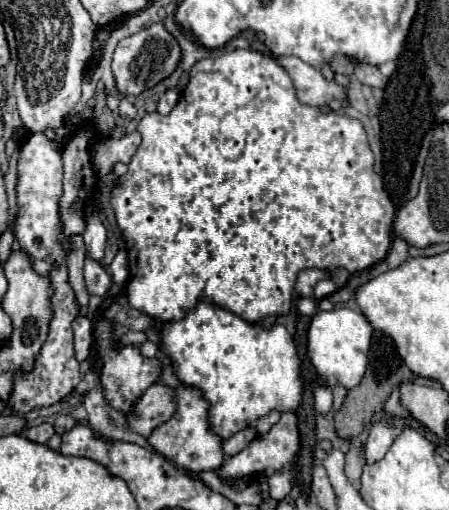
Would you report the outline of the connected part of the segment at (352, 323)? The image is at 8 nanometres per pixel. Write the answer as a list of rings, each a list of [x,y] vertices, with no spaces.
[[[332,309],[332,311],[316,311],[308,329],[308,357],[318,371],[318,377],[326,381],[326,387],[314,385],[314,407],[318,413],[328,413],[332,409],[332,387],[336,383],[352,389],[364,377],[370,353],[372,327],[366,317],[352,309]]]

